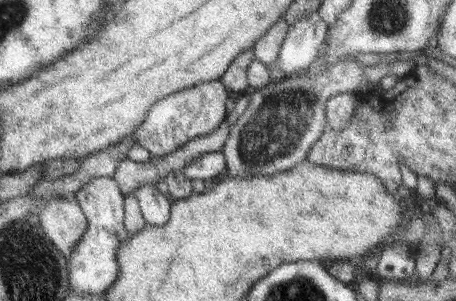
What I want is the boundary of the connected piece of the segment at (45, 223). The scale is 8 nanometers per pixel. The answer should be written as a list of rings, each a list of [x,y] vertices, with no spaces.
[[[76,198],[52,199],[38,211],[38,216],[45,237],[68,260],[88,228],[86,215]]]

